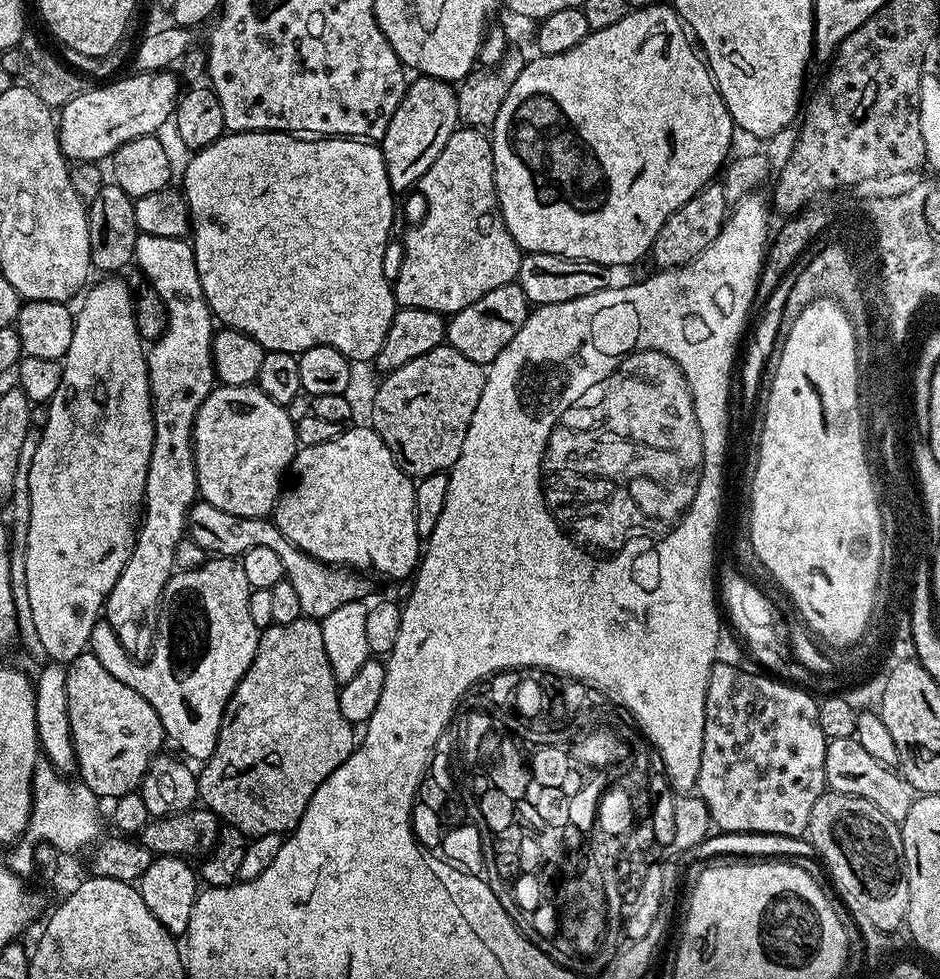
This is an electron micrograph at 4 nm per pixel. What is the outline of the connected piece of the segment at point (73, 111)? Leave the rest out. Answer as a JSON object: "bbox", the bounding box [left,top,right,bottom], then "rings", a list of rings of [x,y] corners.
{"bbox":[58,70,181,162],"rings":[[[172,70],[162,72],[136,72],[132,76],[124,76],[113,84],[104,84],[101,88],[89,87],[78,98],[66,102],[58,112],[58,131],[60,134],[60,149],[64,151],[69,161],[79,162],[91,160],[93,162],[104,162],[111,157],[126,142],[134,138],[142,138],[159,133],[164,123],[173,119],[176,102],[181,95],[181,81],[177,73]]]}

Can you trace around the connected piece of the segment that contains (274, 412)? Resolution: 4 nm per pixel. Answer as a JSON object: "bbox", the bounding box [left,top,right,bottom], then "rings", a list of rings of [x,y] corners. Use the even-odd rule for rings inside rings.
{"bbox":[192,386,297,517],"rings":[[[255,386],[213,387],[192,427],[199,499],[218,510],[226,510],[226,514],[267,517],[275,509],[297,451],[296,425],[288,417],[285,405],[266,398]]]}

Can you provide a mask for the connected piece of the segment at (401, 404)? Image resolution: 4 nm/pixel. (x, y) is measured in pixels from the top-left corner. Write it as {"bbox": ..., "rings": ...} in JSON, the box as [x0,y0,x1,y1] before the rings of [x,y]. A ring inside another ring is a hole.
{"bbox":[371,346,486,478],"rings":[[[441,346],[406,362],[406,366],[398,366],[398,370],[387,373],[384,380],[376,388],[376,397],[372,400],[371,427],[386,442],[390,454],[398,462],[398,466],[408,476],[419,478],[448,472],[458,462],[462,454],[462,442],[466,442],[466,430],[470,430],[470,418],[474,418],[474,410],[478,406],[478,398],[482,398],[482,386],[486,368],[483,364],[475,364],[466,354],[458,354],[458,350]]]}

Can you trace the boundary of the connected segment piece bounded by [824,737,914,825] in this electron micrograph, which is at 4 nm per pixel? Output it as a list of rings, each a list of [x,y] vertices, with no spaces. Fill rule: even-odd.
[[[842,737],[828,740],[824,778],[827,787],[834,792],[854,794],[866,798],[886,814],[896,824],[903,824],[906,814],[914,799],[914,789],[896,768],[888,768],[878,758],[873,758],[868,751],[853,737]]]

